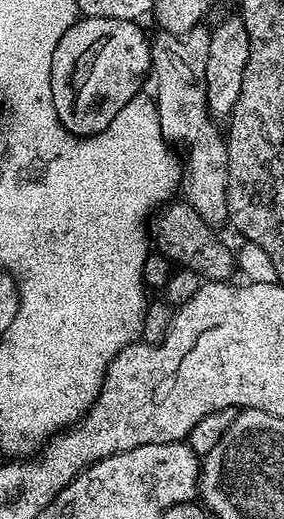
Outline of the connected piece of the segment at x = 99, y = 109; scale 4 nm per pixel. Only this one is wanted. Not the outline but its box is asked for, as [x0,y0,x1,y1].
[51,16,153,136]

